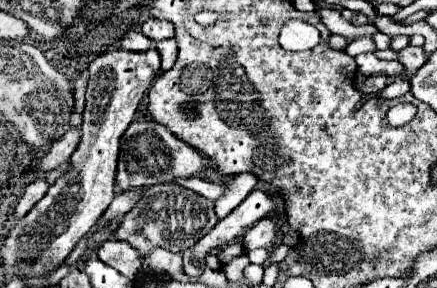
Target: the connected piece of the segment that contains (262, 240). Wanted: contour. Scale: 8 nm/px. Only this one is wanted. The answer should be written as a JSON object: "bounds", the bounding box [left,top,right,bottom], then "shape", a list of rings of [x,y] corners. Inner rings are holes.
{"bounds":[242,217,276,251],"shape":[[[268,217],[260,219],[254,227],[250,227],[242,239],[242,245],[246,251],[264,247],[264,249],[272,249],[274,247],[274,239],[276,239],[276,223]]]}

